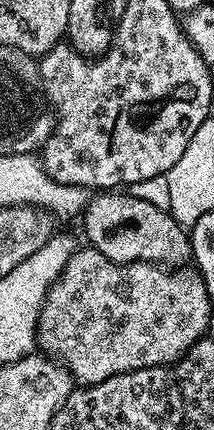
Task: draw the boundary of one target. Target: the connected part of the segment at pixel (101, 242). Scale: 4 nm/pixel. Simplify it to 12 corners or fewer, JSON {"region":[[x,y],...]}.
{"region":[[96,193],[84,235],[112,263],[179,269],[189,232],[170,210]]}

